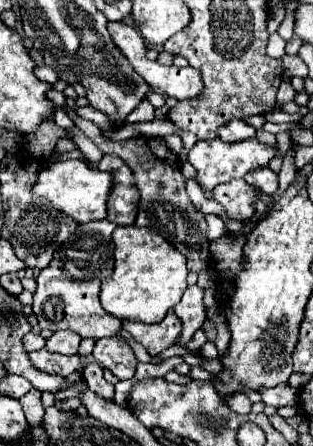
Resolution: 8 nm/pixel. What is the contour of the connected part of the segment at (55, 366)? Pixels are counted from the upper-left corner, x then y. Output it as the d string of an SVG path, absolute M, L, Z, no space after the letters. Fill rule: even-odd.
M41 348L37 352L29 352L29 358L35 364L35 368L49 372L49 374L59 374L63 378L67 378L75 370L81 370L79 356L63 356L57 352L49 352L47 348Z

